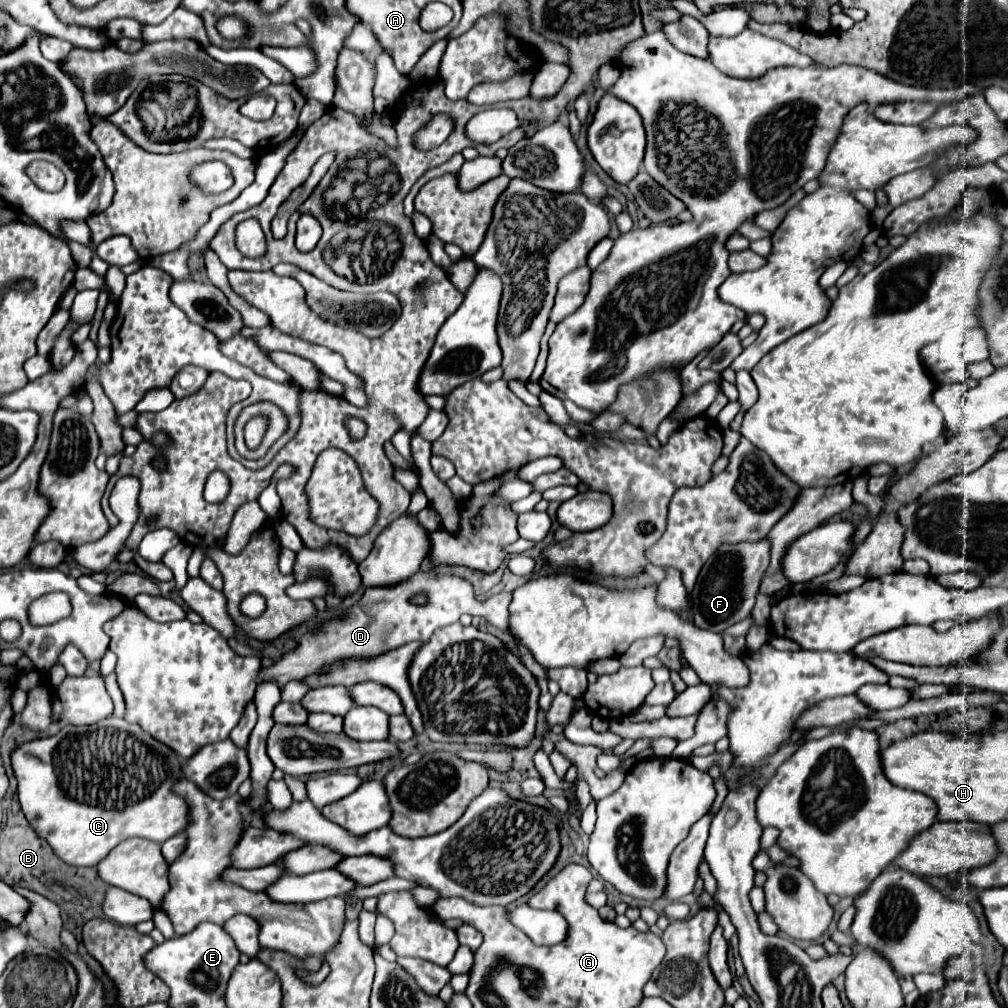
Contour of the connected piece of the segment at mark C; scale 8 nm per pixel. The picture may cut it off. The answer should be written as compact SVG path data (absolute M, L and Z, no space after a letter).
M109 717L109 719L103 719L103 721L99 721L95 725L87 725L87 727L67 725L53 737L41 737L41 739L29 741L29 743L21 743L11 751L11 769L13 769L15 779L17 779L17 795L19 795L21 809L25 813L27 821L31 823L33 831L37 835L41 835L43 839L47 839L47 843L51 845L55 855L59 855L59 859L63 859L65 863L75 865L75 867L95 867L95 865L99 865L109 855L109 851L113 847L117 847L121 841L125 841L129 837L143 837L143 839L155 841L155 843L163 843L165 839L169 839L171 835L175 835L175 833L179 833L187 827L187 819L189 819L187 817L189 815L187 803L185 803L185 799L171 793L173 783L177 781L177 777L183 775L181 759L167 745L159 743L157 739L151 739L151 735L147 735L139 725L127 723L121 717Z

